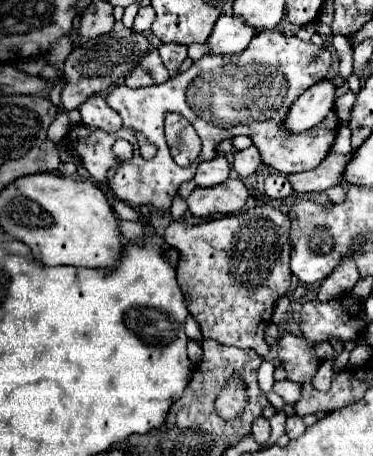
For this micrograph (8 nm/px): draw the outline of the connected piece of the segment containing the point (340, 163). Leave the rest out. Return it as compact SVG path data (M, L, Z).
M327 155L317 169L309 169L303 173L291 173L287 175L293 189L297 193L319 193L333 185L343 185L343 175L347 167L345 155Z

